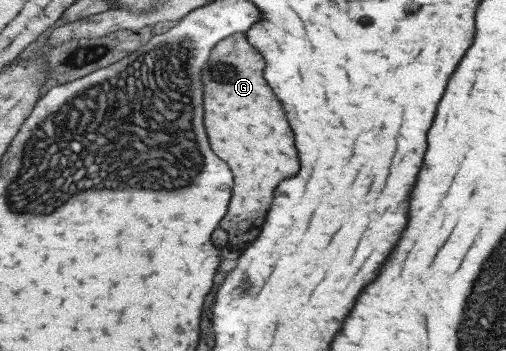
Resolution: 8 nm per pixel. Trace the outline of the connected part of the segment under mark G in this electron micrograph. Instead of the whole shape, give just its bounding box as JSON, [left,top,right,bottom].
[204,33,300,251]

